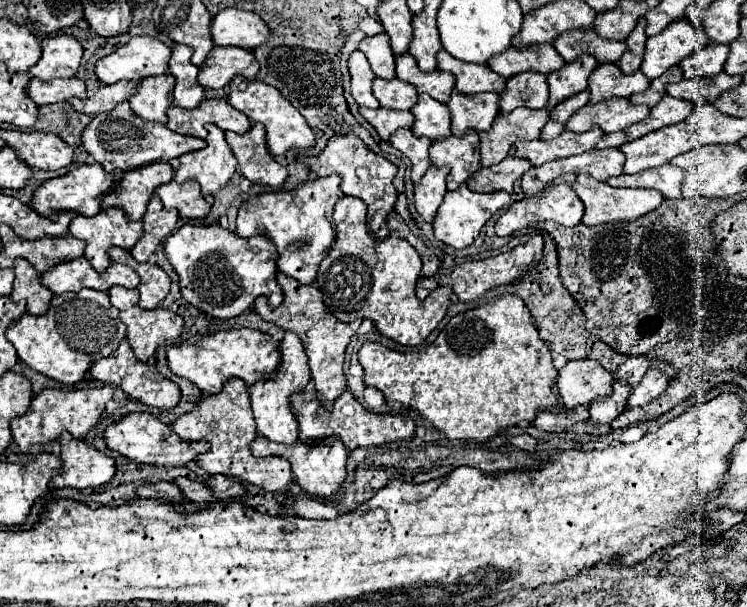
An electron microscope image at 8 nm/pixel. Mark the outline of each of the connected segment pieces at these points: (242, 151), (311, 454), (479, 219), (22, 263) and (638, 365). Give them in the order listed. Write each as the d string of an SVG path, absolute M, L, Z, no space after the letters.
M253 124L245 134L227 132L225 134L233 154L239 160L239 172L253 184L281 188L287 178L287 168L283 168L267 150L265 126Z
M257 436L255 442L251 444L251 452L259 458L267 458L267 456L285 458L291 464L291 470L293 470L293 476L295 476L297 484L305 492L327 498L327 500L331 500L339 492L339 488L341 488L341 484L347 476L345 462L347 462L349 454L347 454L343 442L339 442L337 438L327 438L323 442L311 442L311 444L295 442L295 446L279 446L275 442L267 442L267 438L263 438L263 436Z
M461 184L457 190L453 192L447 192L445 194L445 200L433 220L433 230L435 230L435 238L445 242L447 246L455 248L455 250L461 250L465 246L469 246L481 232L483 224L497 212L501 210L503 206L507 206L511 200L509 194L503 194L503 192L489 192L489 194L479 194L479 192L471 192L467 188L467 184Z
M23 258L15 260L15 286L11 292L11 298L15 302L27 300L27 312L29 314L47 314L49 302L53 298L53 292L41 284L41 278L37 270Z
M629 356L627 362L623 362L619 366L615 376L623 382L629 382L631 386L637 386L637 382L643 378L647 368L649 368L649 358L647 356Z

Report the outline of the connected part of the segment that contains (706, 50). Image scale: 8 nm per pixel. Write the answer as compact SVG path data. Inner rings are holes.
M703 46L703 50L697 50L695 54L689 54L679 62L685 78L701 78L701 76L715 76L723 72L723 66L729 56L729 46Z

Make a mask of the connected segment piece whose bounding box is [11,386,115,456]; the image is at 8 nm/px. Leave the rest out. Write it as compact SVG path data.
M101 386L101 388L81 388L73 392L65 390L43 390L39 392L31 402L31 412L27 416L19 416L11 422L11 432L18 448L25 456L29 456L31 448L35 444L51 444L55 442L63 430L71 432L73 438L85 438L85 434L97 424L101 418L105 404L113 398L113 386Z

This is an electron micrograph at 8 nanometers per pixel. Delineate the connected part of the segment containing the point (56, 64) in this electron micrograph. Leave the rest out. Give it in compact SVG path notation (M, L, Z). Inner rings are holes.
M61 34L55 38L45 38L41 42L41 48L41 60L29 68L33 78L51 82L57 78L73 78L77 74L83 50L73 36Z

